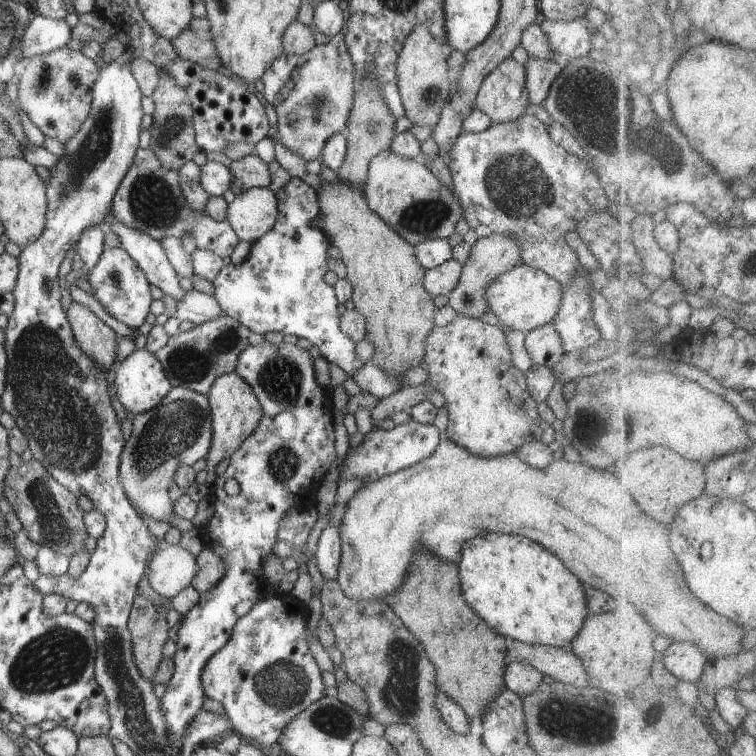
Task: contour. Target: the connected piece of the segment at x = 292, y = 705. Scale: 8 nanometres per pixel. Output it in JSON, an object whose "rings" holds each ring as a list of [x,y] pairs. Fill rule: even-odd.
{"rings":[[[291,594],[260,600],[248,614],[238,618],[230,640],[206,663],[201,676],[204,694],[223,707],[234,732],[242,740],[252,739],[274,746],[286,725],[307,706],[325,695],[322,670],[306,642],[308,613],[308,606]]]}

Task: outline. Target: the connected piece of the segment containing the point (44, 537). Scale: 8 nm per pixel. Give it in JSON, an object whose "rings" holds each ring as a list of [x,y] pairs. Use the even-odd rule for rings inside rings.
{"rings":[[[36,459],[23,462],[18,467],[10,466],[5,476],[3,493],[22,524],[21,529],[30,540],[41,547],[46,545],[59,550],[69,559],[76,552],[85,550],[84,539],[89,534],[83,521],[86,513],[78,504],[79,496],[62,486]]]}

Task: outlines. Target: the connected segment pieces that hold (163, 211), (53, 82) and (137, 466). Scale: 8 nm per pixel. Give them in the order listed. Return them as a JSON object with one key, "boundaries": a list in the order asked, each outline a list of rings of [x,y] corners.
{"boundaries":[[[[140,147],[137,150],[135,161],[114,195],[111,210],[124,226],[143,232],[160,244],[167,236],[182,240],[183,236],[188,235],[196,241],[198,249],[212,251],[226,258],[240,242],[228,221],[218,222],[208,215],[193,211],[182,194],[179,172],[166,168],[150,148]]],[[[62,47],[47,55],[30,57],[20,70],[21,74],[15,80],[18,104],[45,137],[65,143],[77,133],[90,112],[93,99],[91,88],[99,77],[97,62],[82,51]]],[[[171,387],[171,391],[156,408],[134,416],[130,438],[125,442],[120,455],[119,471],[123,489],[136,510],[150,518],[167,522],[174,503],[170,498],[170,491],[176,487],[177,468],[180,465],[192,465],[208,454],[212,438],[211,420],[211,406],[207,395],[182,387]]]]}

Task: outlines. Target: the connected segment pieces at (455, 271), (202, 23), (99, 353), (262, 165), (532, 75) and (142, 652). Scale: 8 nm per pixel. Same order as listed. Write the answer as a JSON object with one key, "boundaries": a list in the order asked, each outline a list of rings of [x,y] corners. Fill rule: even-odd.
{"boundaries":[[[[454,259],[447,260],[438,268],[424,273],[423,285],[433,296],[448,296],[459,283],[463,264]]],[[[194,17],[188,26],[171,41],[177,56],[210,70],[222,70],[208,19]]],[[[74,300],[66,314],[80,350],[93,359],[107,376],[110,367],[117,364],[118,335],[96,314]]],[[[255,153],[232,161],[228,168],[234,180],[231,190],[236,195],[250,190],[252,187],[268,187],[270,184],[268,163]]],[[[529,56],[528,62],[524,66],[529,102],[542,106],[552,83],[561,75],[566,66],[561,62],[533,56]]],[[[136,593],[127,622],[133,642],[133,657],[138,672],[151,682],[164,657],[163,646],[169,639],[169,609],[162,609]]]]}

